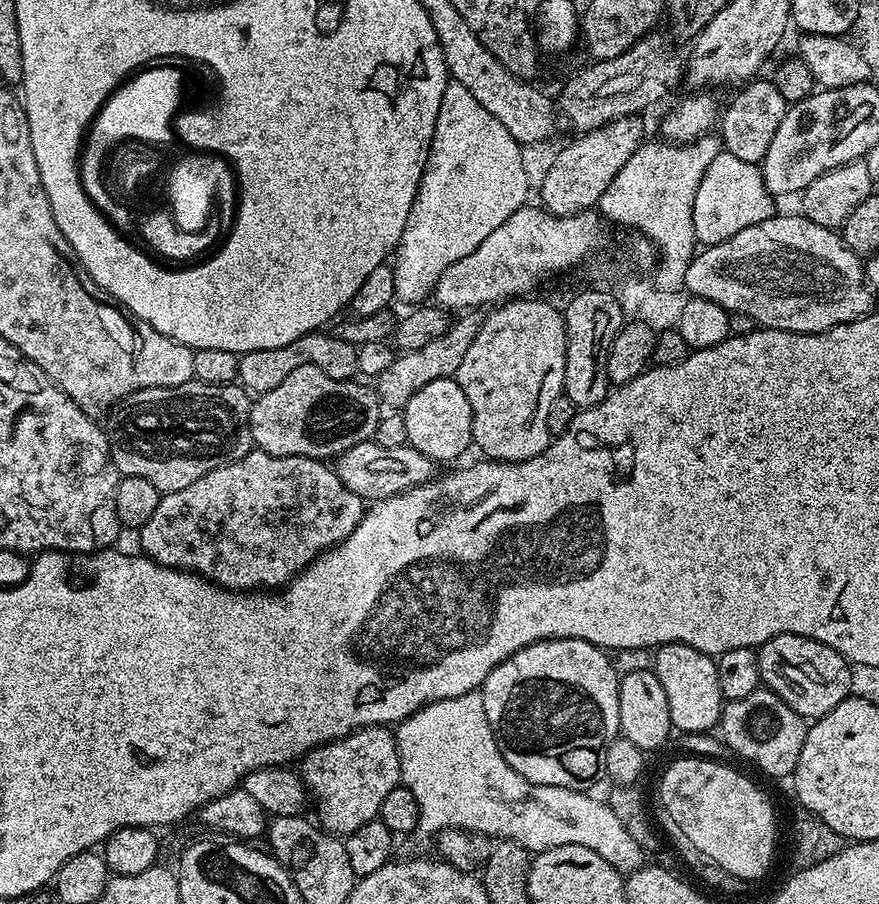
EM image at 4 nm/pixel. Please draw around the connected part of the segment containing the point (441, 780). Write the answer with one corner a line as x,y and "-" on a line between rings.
479,691
425,704
413,716
401,720
394,735
400,751
400,779
403,787
408,788
418,802
418,828
429,838
446,828
460,828
464,832
480,832
489,838
507,838
521,844
532,854
567,844
586,846
586,850
594,850
594,854
606,858
606,862
610,862
610,866
622,874
631,874
645,863
644,849
630,838
630,830
622,826
622,818
618,818
618,814
614,814
614,810
603,799
595,800
588,796
592,794
575,788
531,784
511,768
496,744
496,736
486,718
484,698

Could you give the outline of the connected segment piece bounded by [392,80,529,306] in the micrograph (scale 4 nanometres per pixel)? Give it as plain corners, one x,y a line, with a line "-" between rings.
450,80
442,96
439,106
438,122
434,126
434,138
430,146
430,154
426,162
426,170
422,174
422,182
418,186
418,194
414,198
414,206
410,206
410,218
406,218
406,230
402,230
400,244
394,253
394,290
396,300
407,306
420,306
424,300
433,295
440,275
458,258
466,258
466,254
474,254
510,214
525,207
528,200
528,168
524,165
522,146
498,122
498,118
471,94
466,86

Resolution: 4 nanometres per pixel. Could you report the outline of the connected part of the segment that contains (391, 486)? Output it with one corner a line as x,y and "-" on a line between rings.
372,440
358,446
350,446
343,454
335,457
334,471
340,481
365,502
385,500
387,496
396,496
427,480
433,479
433,461
411,446
395,448
392,444
376,444

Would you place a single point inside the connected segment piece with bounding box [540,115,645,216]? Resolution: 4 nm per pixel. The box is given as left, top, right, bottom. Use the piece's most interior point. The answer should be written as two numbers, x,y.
579,175

